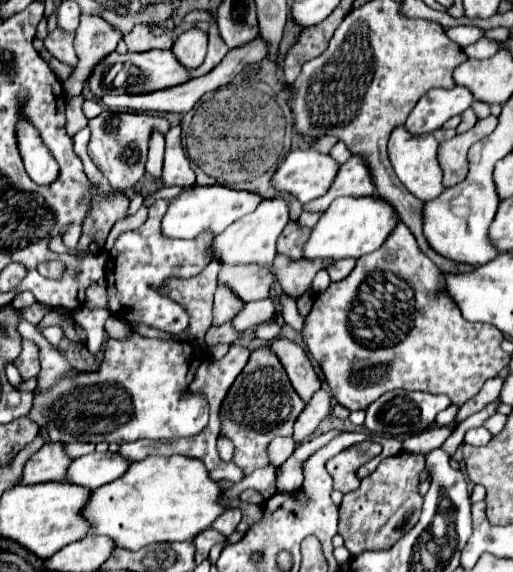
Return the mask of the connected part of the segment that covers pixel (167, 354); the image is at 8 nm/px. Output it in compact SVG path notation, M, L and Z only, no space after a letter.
M27 320L19 322L19 332L25 340L33 340L39 346L39 388L51 388L43 398L35 398L33 410L29 418L39 426L47 428L47 434L53 442L135 442L139 438L163 440L163 438L179 438L179 436L195 436L201 432L209 418L209 402L205 396L191 392L191 382L197 370L197 364L203 362L201 350L195 350L187 342L173 342L173 340L157 340L157 338L143 338L139 334L131 336L125 342L107 338L105 342L105 358L95 372L81 372L77 380L61 380L63 374L71 368L67 360L57 352L57 348L47 342L47 338Z

